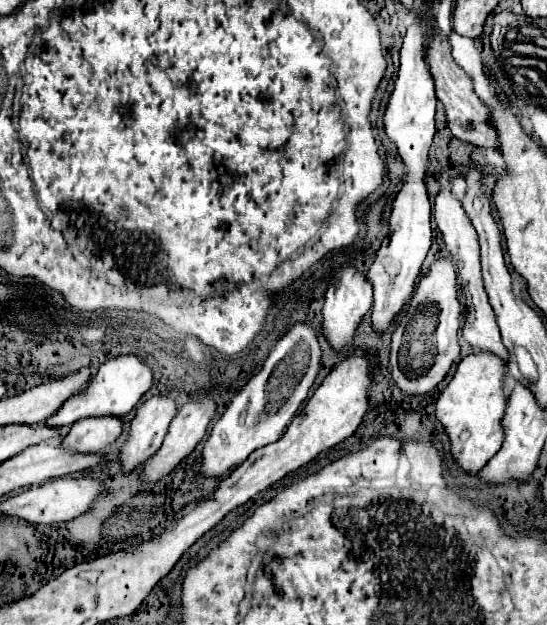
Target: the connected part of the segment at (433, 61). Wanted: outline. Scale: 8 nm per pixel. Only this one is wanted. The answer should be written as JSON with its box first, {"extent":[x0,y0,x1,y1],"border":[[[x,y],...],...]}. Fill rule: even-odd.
{"extent":[427,27,499,151],"border":[[[437,27],[433,33],[433,39],[429,43],[427,49],[427,63],[431,67],[431,75],[435,79],[435,91],[437,91],[437,99],[445,105],[447,111],[447,121],[449,121],[449,129],[451,133],[465,141],[471,143],[475,147],[483,147],[483,149],[495,149],[499,151],[499,137],[497,131],[491,127],[491,113],[487,109],[487,105],[477,97],[477,93],[473,91],[473,81],[463,73],[463,69],[453,61],[451,57],[451,45],[449,41],[439,39]]]}

